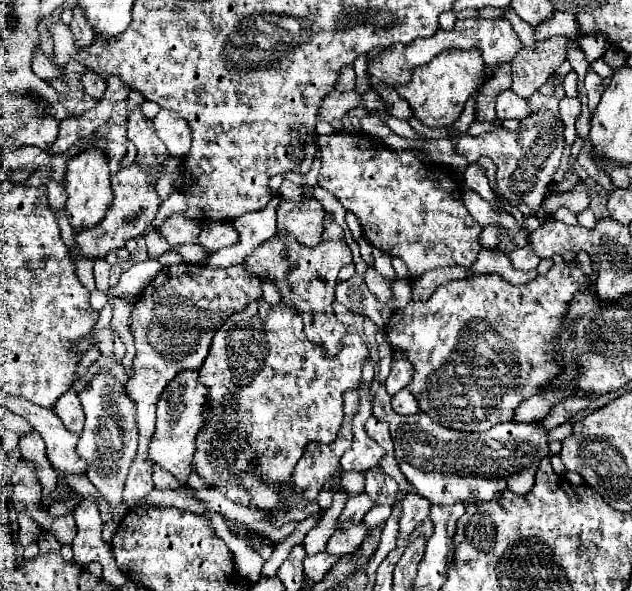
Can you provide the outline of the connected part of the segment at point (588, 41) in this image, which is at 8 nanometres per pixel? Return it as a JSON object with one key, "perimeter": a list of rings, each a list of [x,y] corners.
{"perimeter":[[[594,34],[594,36],[586,36],[586,38],[582,38],[580,40],[580,50],[586,54],[586,58],[588,58],[588,62],[594,62],[594,60],[598,60],[598,58],[602,58],[602,54],[604,54],[604,50],[610,46],[608,44],[608,40],[602,36],[602,38],[598,38],[598,34]]]}

